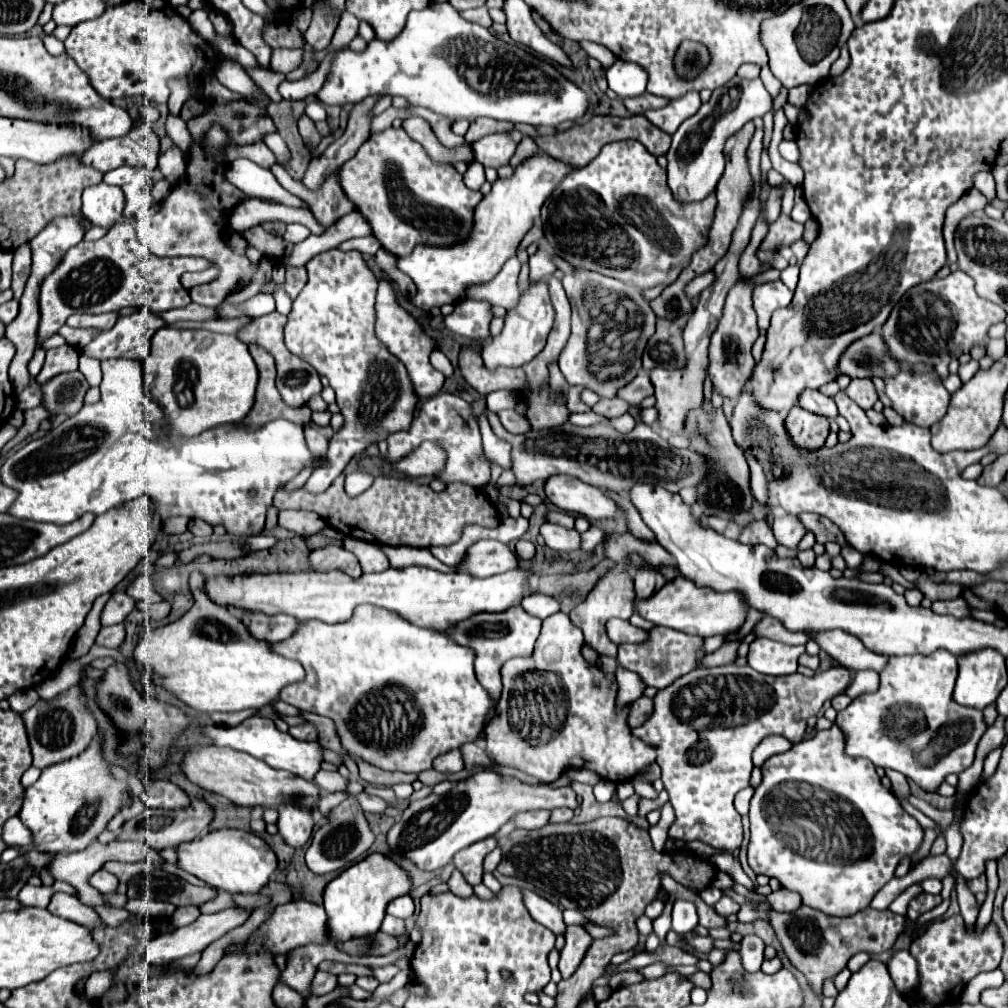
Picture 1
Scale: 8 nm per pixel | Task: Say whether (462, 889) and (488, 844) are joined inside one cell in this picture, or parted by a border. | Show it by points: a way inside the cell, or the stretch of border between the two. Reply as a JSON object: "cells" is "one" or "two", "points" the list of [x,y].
{"cells":"two","points":[[456,868],[458,868],[464,874],[466,881],[471,886],[473,886]]}

